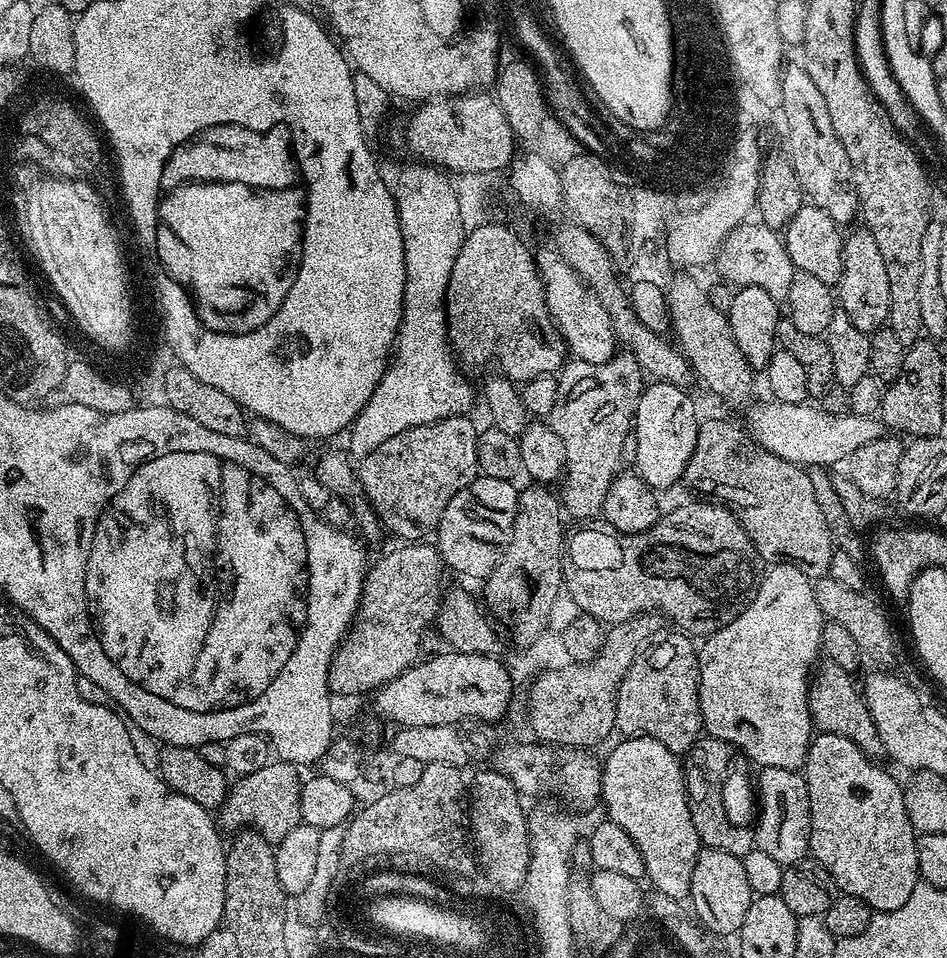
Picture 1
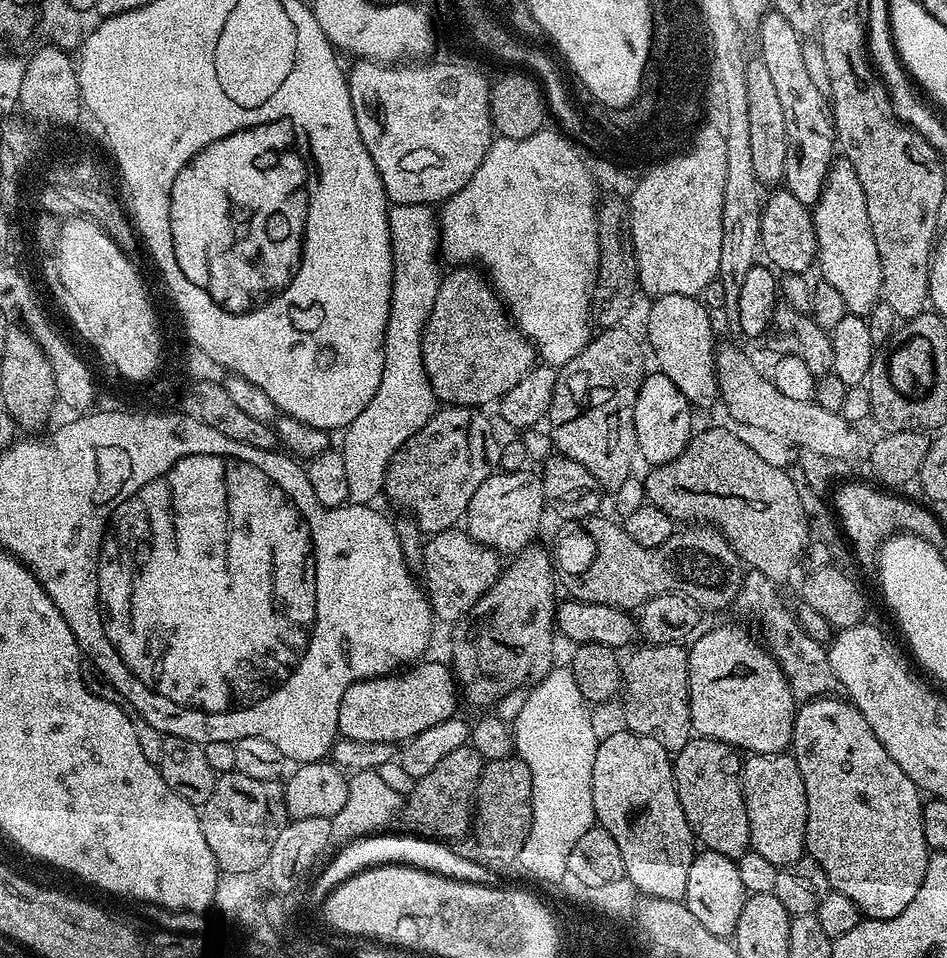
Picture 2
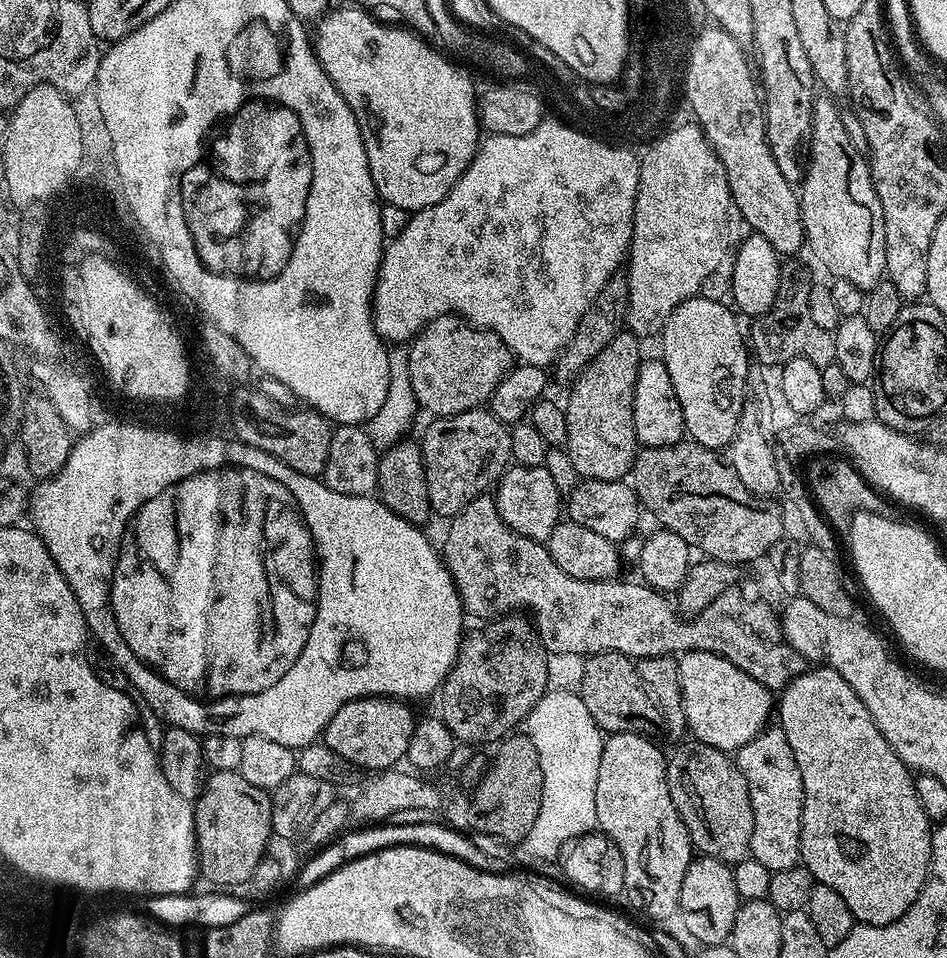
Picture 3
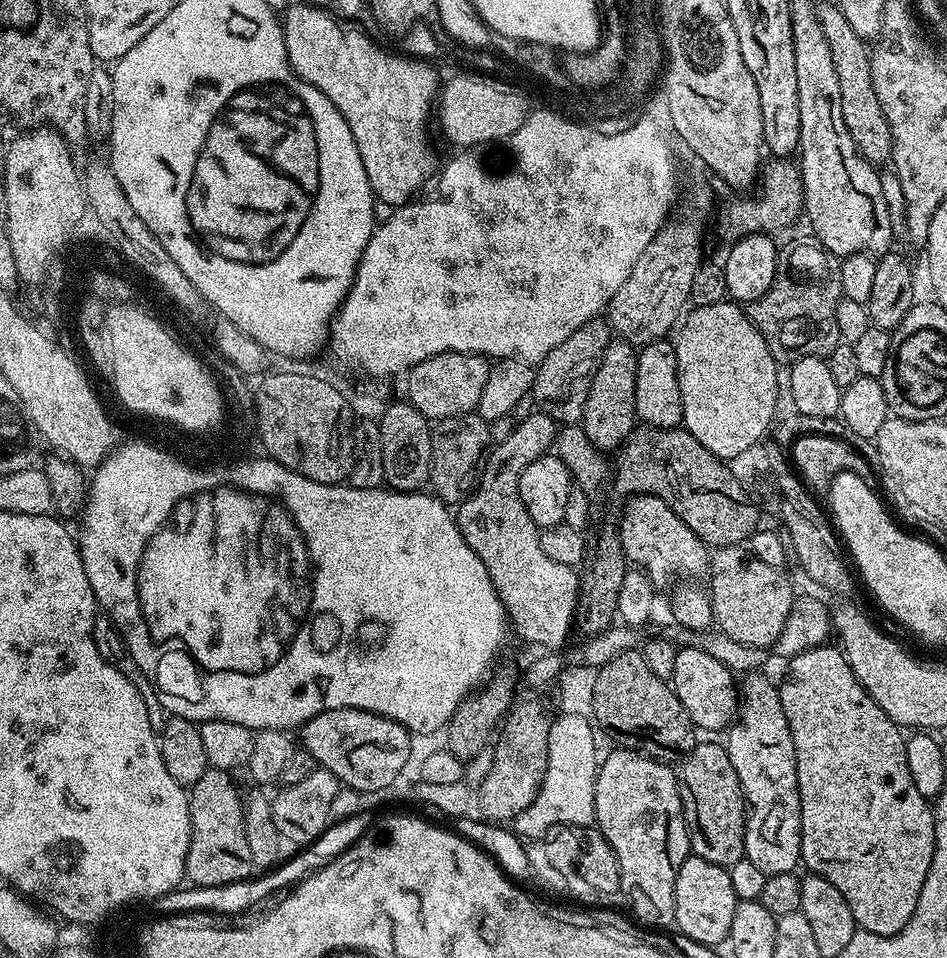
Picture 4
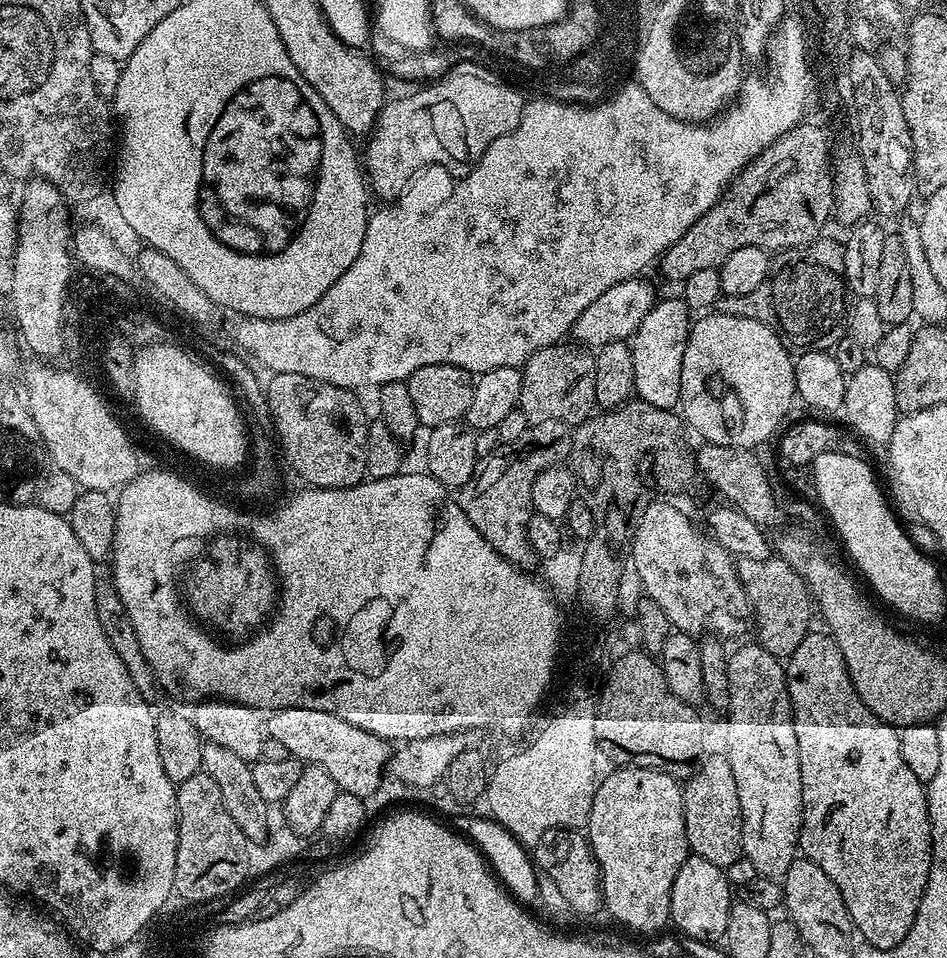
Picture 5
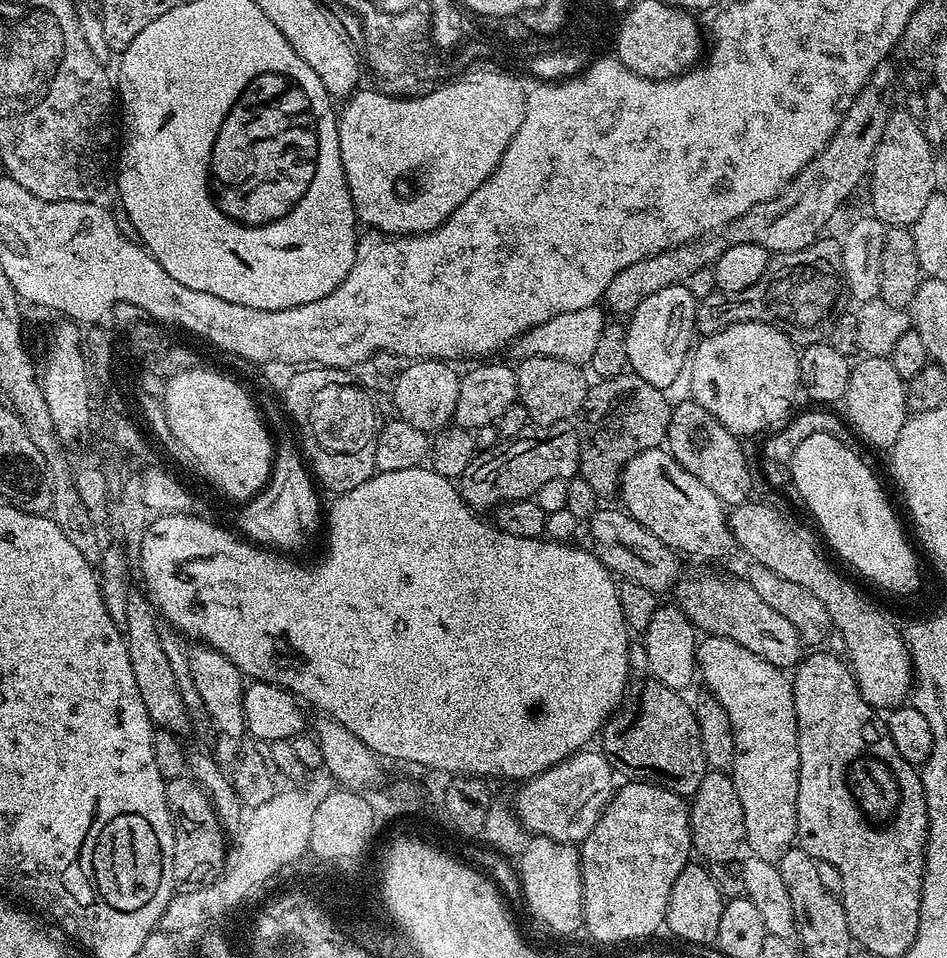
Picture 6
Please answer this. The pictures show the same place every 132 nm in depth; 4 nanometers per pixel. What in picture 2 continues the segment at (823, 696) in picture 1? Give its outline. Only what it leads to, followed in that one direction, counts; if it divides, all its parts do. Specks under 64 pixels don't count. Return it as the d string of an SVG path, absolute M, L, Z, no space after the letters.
M755 570L745 571L744 581L736 596L735 611L749 616L760 627L759 639L763 647L776 659L790 690L797 702L814 700L821 696L832 696L841 691L840 682L830 666L828 648L804 634L796 620L793 609L784 605L778 584L766 578L766 574Z

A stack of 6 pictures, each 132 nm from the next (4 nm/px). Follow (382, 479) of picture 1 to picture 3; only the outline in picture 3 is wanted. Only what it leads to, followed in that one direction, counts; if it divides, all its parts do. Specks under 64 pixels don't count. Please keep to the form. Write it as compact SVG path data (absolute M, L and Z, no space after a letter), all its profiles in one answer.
M483 407L441 416L431 422L433 424L424 432L424 441L418 444L424 459L429 502L436 516L451 518L474 497L485 495L504 475L512 460L510 432L492 411Z

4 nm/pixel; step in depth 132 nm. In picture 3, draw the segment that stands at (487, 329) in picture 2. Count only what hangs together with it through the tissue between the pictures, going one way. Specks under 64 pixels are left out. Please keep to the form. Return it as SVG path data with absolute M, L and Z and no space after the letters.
M455 314L434 318L412 337L407 350L408 373L414 398L423 411L425 408L426 411L433 412L431 415L436 418L462 414L471 408L487 405L498 382L502 382L502 378L514 364L512 351L504 345L502 338L498 338L496 332L485 332L483 328L474 328L467 320Z

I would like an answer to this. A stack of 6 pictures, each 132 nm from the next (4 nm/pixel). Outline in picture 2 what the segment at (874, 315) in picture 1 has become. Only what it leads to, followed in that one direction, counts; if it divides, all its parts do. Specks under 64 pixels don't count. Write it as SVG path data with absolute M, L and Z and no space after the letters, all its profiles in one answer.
M843 158L833 159L832 168L824 183L824 189L811 209L814 230L816 231L816 264L822 275L823 283L834 286L842 294L849 313L867 318L874 306L881 303L882 262L878 258L878 246L874 246L874 230L870 230L870 214L866 214L866 194L862 194L862 182L854 174L854 166Z

